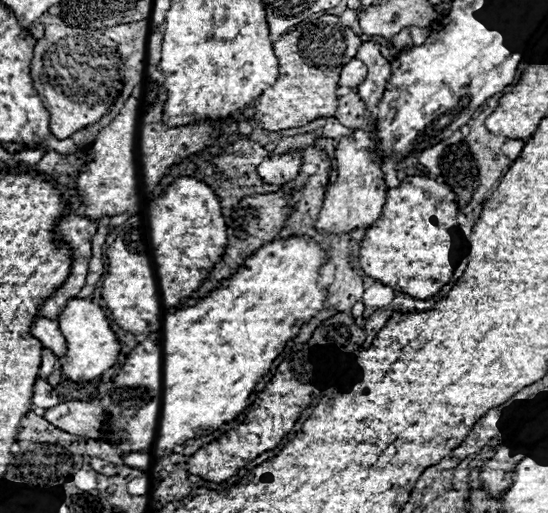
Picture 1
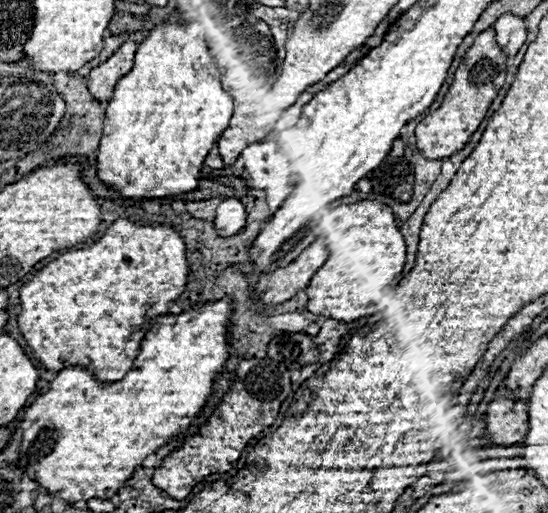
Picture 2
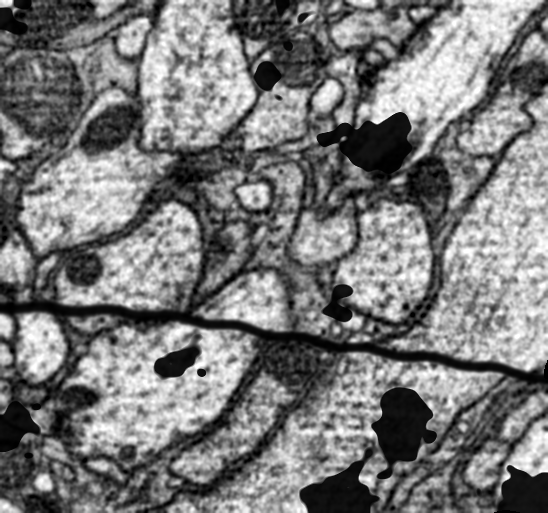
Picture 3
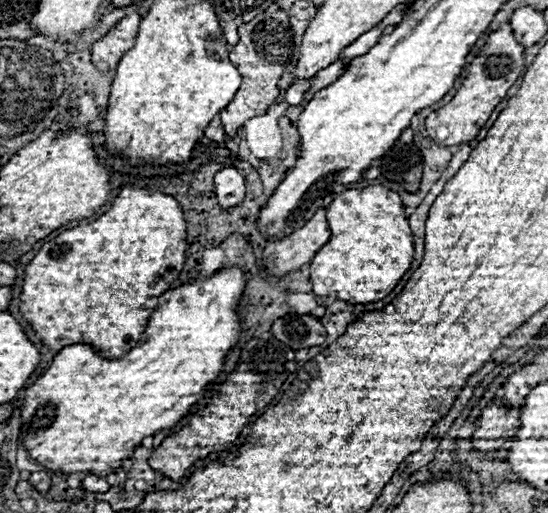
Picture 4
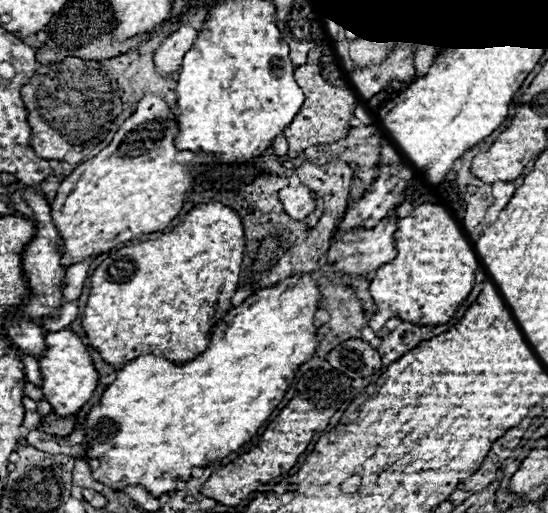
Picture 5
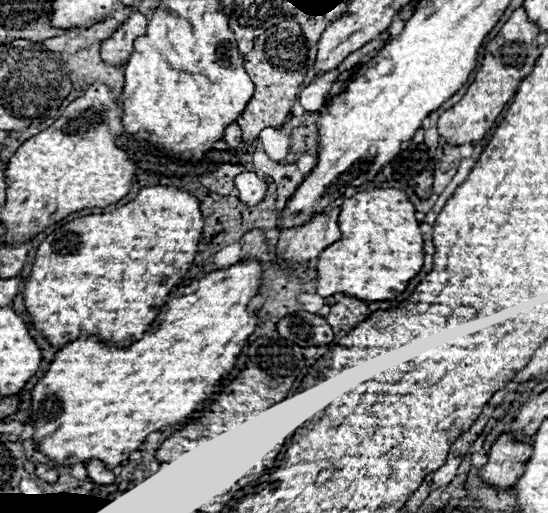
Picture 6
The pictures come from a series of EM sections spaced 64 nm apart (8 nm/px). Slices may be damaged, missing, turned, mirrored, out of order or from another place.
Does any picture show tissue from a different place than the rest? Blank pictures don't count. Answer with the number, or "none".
none

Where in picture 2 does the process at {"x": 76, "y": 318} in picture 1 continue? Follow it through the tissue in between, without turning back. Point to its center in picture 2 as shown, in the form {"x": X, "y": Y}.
{"x": 8, "y": 377}

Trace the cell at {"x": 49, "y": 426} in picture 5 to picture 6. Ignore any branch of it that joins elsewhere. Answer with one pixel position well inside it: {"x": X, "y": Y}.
{"x": 4, "y": 405}

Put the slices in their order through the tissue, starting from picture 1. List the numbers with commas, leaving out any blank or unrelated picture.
1, 3, 5, 6, 4, 2

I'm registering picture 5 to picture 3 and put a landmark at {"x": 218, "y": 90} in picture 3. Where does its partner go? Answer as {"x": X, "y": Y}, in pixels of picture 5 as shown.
{"x": 263, "y": 92}

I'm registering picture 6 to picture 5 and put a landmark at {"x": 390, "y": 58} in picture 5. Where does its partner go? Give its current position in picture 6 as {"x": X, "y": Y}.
{"x": 363, "y": 20}

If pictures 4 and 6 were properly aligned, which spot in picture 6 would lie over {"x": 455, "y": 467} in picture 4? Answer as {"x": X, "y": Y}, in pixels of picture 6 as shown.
{"x": 474, "y": 489}

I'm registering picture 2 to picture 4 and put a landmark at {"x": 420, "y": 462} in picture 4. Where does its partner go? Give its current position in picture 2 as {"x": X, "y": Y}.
{"x": 427, "y": 486}

